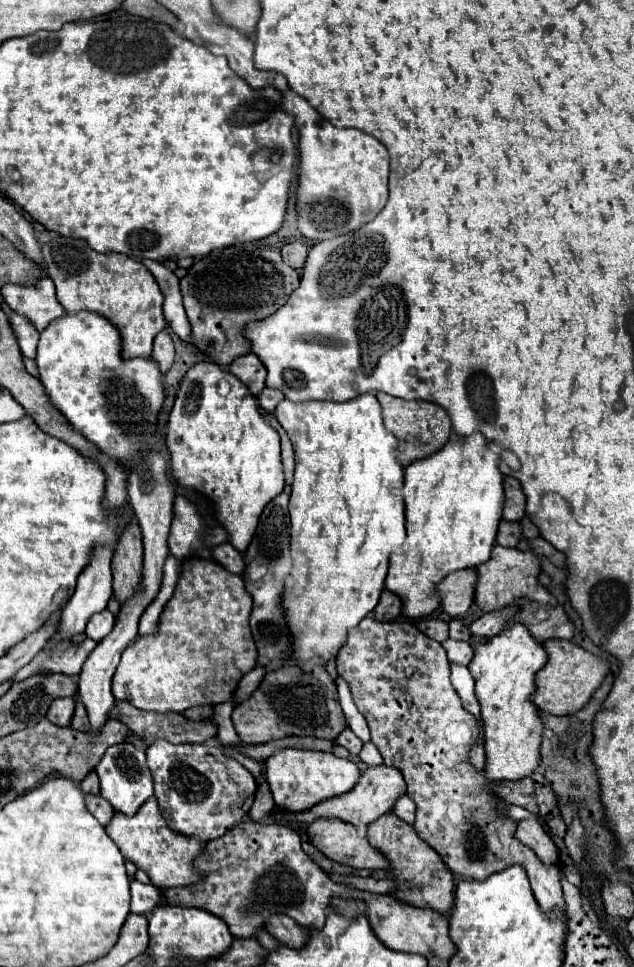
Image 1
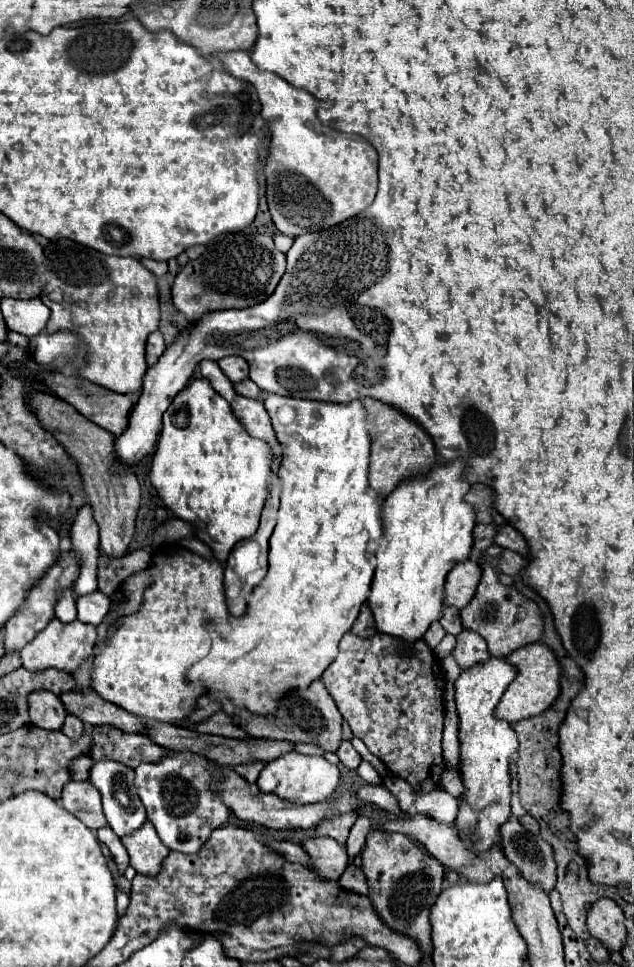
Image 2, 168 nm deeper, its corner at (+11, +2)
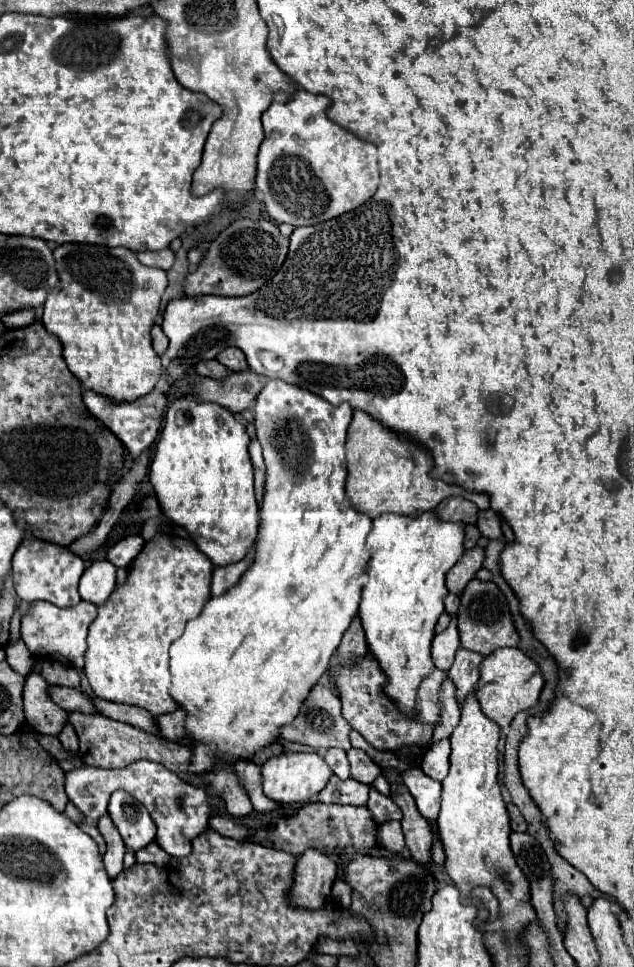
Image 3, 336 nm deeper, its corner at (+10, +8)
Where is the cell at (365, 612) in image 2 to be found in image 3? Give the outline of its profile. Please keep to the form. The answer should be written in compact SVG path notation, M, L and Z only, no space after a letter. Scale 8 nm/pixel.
M356 616L350 624L350 628L344 632L344 638L338 646L338 656L332 660L334 662L342 662L342 658L354 658L354 654L364 654L368 650L366 644L366 634L360 622L360 616Z

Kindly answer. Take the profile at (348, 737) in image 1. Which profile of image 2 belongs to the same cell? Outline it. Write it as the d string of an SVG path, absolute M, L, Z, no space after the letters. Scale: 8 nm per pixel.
M341 742L339 750L337 750L337 756L341 758L343 766L347 766L349 770L357 770L359 764L361 764L361 756L357 754L357 750L351 746L351 742Z

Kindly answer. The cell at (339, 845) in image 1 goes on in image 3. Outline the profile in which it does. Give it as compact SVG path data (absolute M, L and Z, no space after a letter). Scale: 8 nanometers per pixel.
M316 848L306 850L296 862L292 902L300 908L322 908L338 876L338 862Z

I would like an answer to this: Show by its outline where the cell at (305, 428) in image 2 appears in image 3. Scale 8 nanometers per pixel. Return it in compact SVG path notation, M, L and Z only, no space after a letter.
M270 380L256 398L254 414L256 414L258 442L262 444L264 462L268 468L266 486L264 486L266 494L264 494L264 504L262 504L262 518L260 518L254 566L250 566L250 570L242 576L242 582L238 586L234 586L234 590L230 590L230 594L224 594L222 598L212 598L206 604L206 608L202 610L202 614L186 624L182 638L178 638L170 648L170 672L172 672L170 694L172 694L172 698L176 698L180 702L180 706L186 710L186 714L190 714L190 718L186 718L186 730L198 742L198 744L194 744L194 762L190 764L190 770L198 772L198 774L202 774L202 770L206 770L206 766L210 766L210 758L206 758L206 754L218 754L218 758L222 758L222 762L232 762L232 760L240 760L240 758L246 760L256 750L262 750L264 746L274 742L280 726L294 720L294 714L298 714L300 702L306 700L310 686L314 686L318 682L318 678L328 670L330 656L336 652L336 648L342 640L342 634L346 632L352 618L356 616L362 586L368 580L366 566L370 562L370 556L366 552L366 536L372 528L372 520L364 512L356 512L354 508L344 506L344 502L346 502L344 444L346 444L346 432L348 432L348 426L352 422L354 408L350 404L332 406L330 402L326 402L324 398L320 398L308 390L302 390L298 386L290 386L282 380Z

